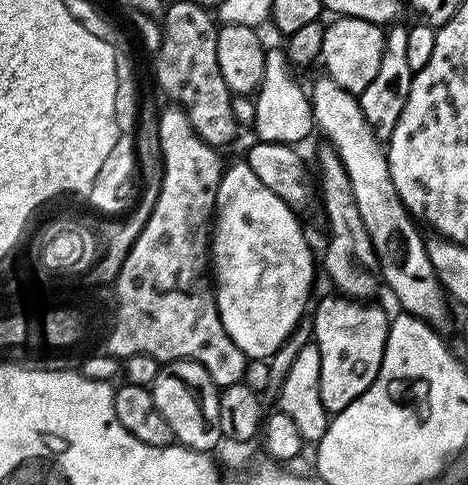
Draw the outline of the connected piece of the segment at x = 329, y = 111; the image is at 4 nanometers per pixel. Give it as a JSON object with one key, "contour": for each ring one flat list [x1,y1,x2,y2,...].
{"contour":[[320,77,315,84,310,84,311,108,315,114,315,126,321,132,323,139,335,148,341,159,345,172,349,175,350,184,353,187,354,200,357,201,357,210,361,213,361,220,368,230,369,239,376,251,379,262,379,274,385,287,395,294,395,299,400,303,402,310,408,315,417,317,428,323,430,327,443,329,447,323,448,296,443,286,437,281,437,273,433,273,433,261,429,261,425,235,422,235,420,224,405,209,401,197,397,197,397,189,393,189,393,177,389,173,389,161,384,144,369,129,369,121,365,121,365,113,361,113,361,105,358,98,350,95,337,81,326,77]]}

